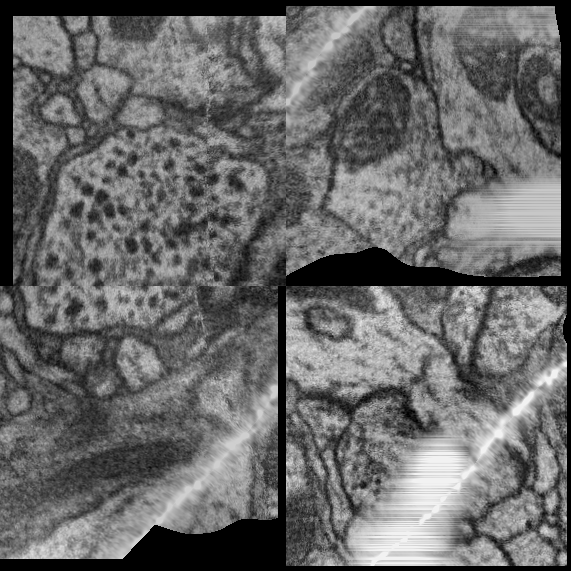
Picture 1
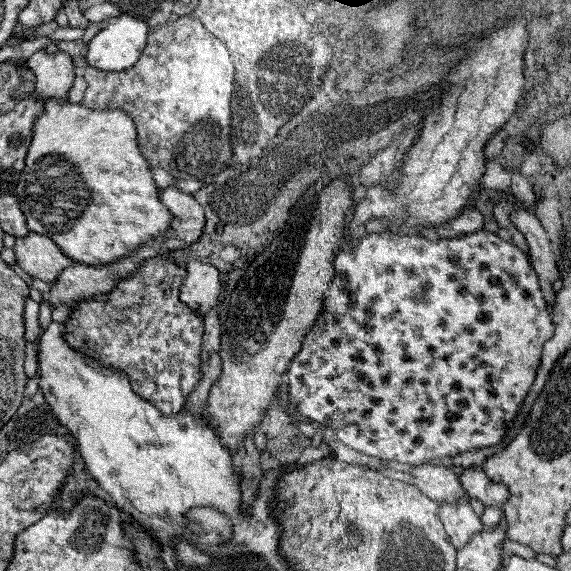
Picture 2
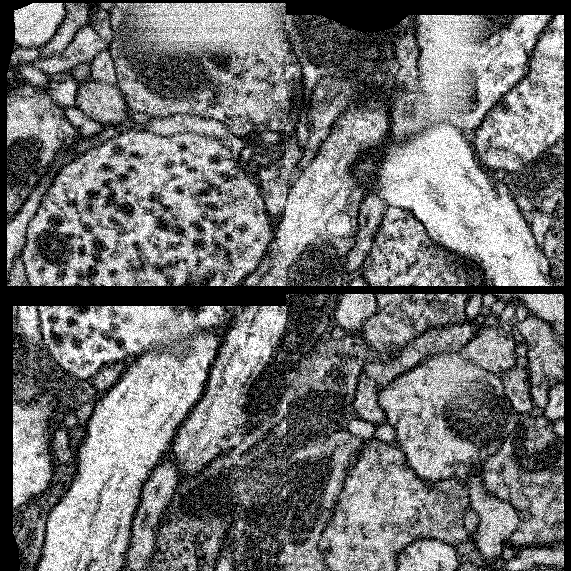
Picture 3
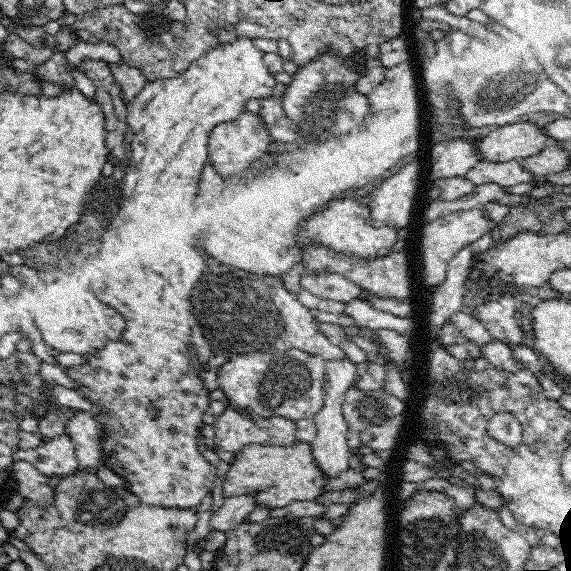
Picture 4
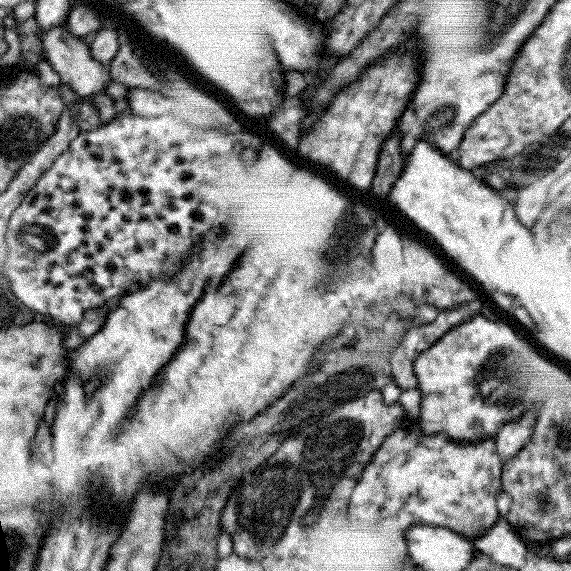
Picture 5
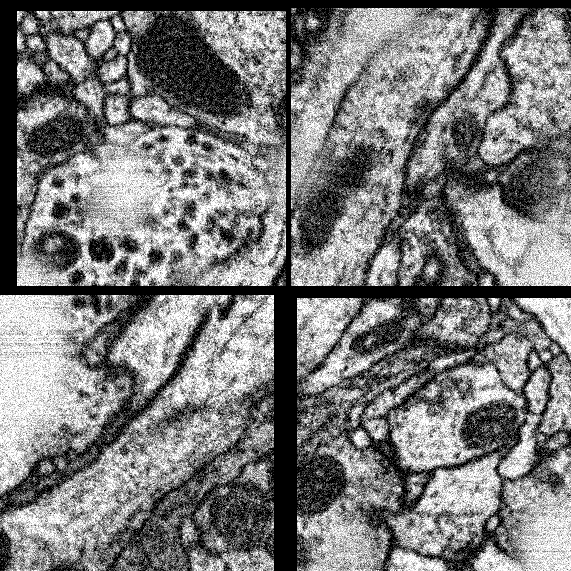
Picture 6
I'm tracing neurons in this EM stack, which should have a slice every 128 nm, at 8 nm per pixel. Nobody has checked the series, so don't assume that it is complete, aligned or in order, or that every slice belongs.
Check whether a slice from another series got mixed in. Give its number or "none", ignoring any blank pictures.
4

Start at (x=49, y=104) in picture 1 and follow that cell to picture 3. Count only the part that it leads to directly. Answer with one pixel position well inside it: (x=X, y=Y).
(x=87, y=128)

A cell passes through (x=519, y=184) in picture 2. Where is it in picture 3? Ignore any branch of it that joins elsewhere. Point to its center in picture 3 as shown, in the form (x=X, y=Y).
(x=62, y=450)

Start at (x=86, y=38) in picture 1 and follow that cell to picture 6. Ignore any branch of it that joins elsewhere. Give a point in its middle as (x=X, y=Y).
(x=101, y=40)

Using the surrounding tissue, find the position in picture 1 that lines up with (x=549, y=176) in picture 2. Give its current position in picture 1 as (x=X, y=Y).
(x=0, y=392)

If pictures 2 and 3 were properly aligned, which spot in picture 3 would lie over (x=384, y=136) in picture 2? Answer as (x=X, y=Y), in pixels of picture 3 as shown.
(x=169, y=485)

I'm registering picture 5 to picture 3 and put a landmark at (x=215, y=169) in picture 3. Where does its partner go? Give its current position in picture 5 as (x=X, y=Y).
(x=207, y=154)

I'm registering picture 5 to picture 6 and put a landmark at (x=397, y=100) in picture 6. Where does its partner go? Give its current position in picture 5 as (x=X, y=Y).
(x=364, y=120)

